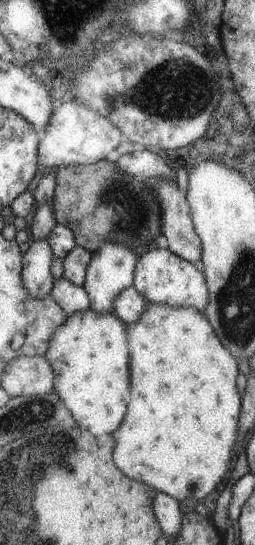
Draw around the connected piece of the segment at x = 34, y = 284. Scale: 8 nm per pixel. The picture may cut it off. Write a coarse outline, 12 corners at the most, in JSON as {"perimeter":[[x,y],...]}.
{"perimeter":[[30,240],[22,282],[32,297],[50,294],[55,279],[49,241]]}

